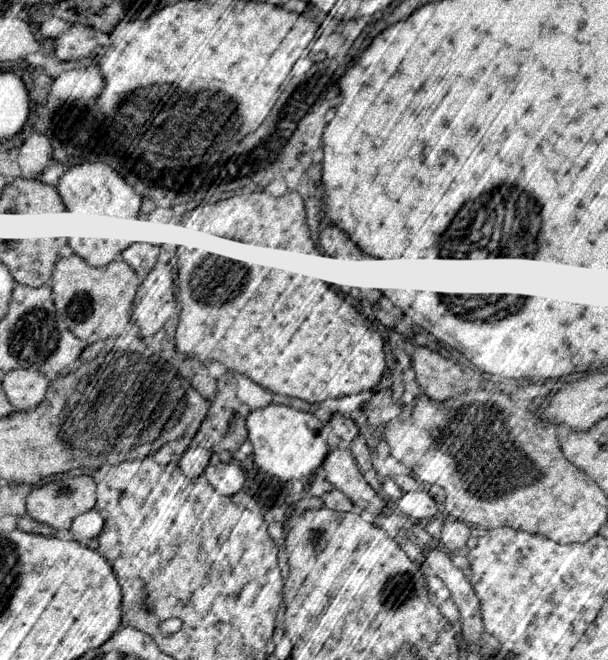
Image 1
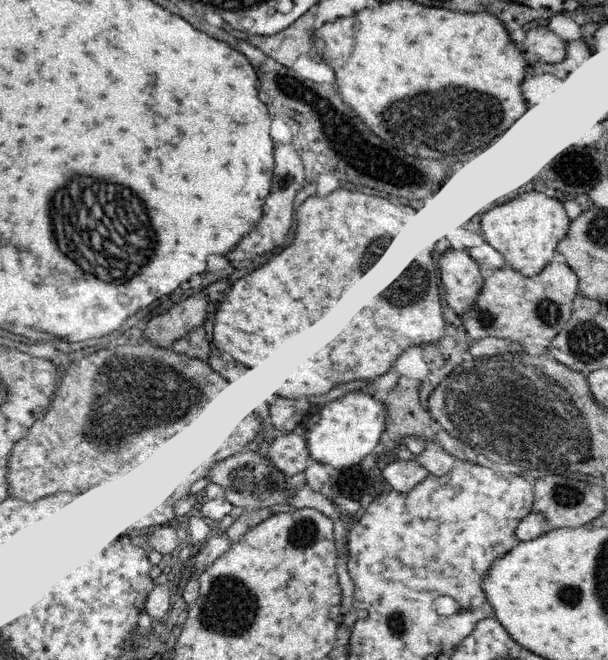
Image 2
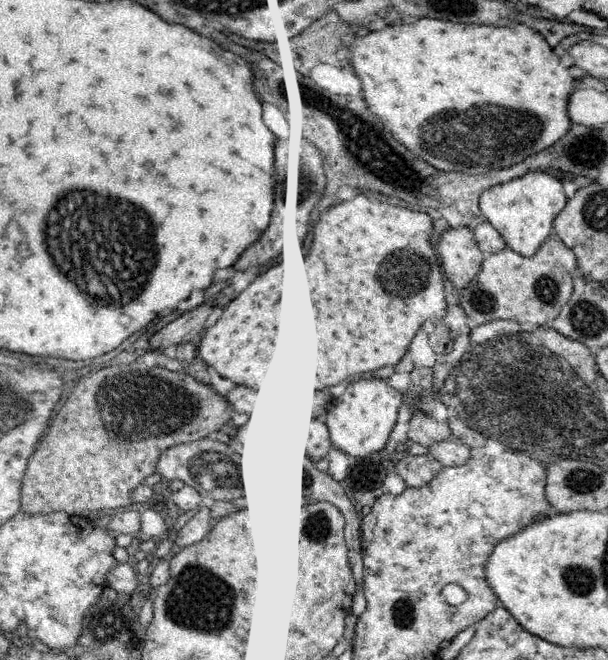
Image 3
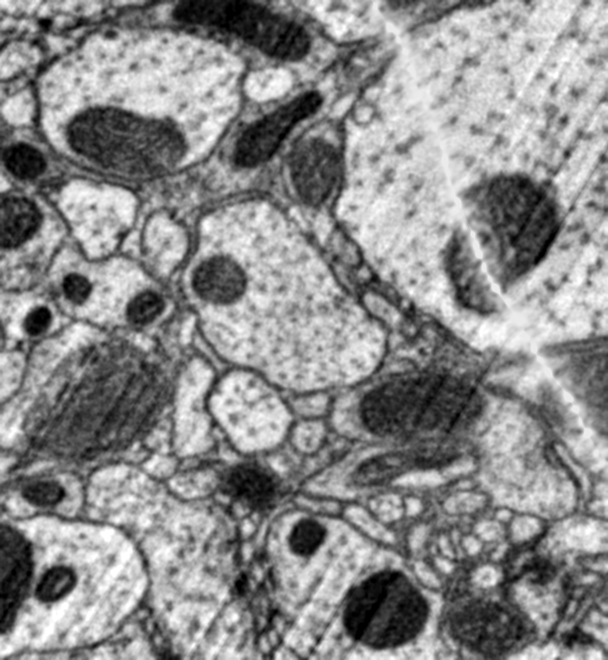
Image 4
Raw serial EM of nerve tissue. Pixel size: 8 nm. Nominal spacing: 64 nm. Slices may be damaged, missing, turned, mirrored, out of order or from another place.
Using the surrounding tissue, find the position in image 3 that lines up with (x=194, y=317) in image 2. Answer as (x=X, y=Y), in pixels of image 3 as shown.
(x=185, y=335)

